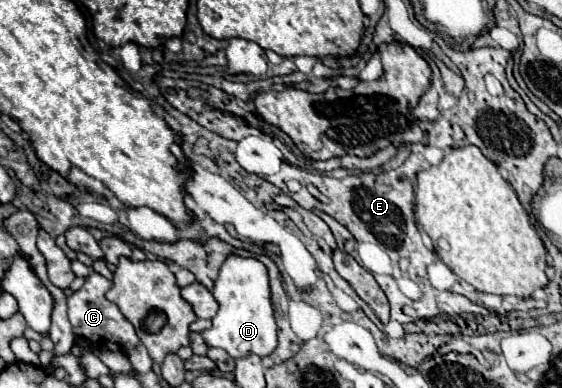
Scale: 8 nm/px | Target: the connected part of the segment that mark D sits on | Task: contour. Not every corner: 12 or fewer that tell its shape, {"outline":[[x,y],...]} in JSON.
{"outline":[[228,256],[202,336],[232,358],[278,346],[268,272]]}

